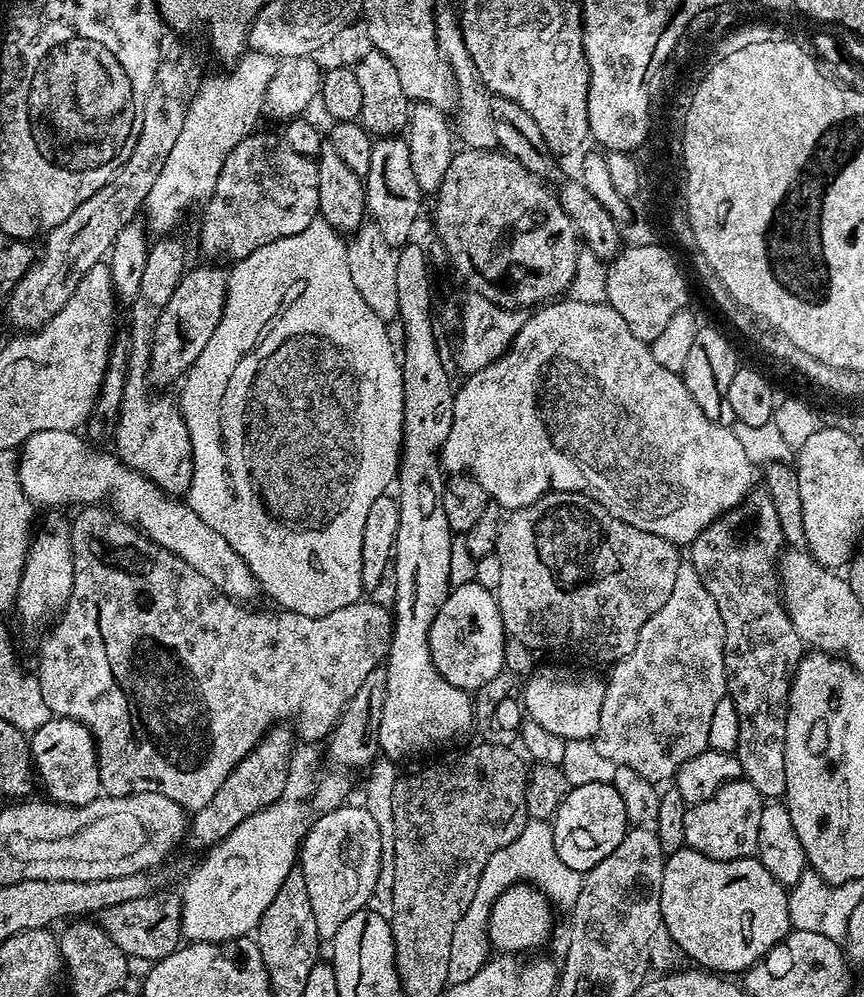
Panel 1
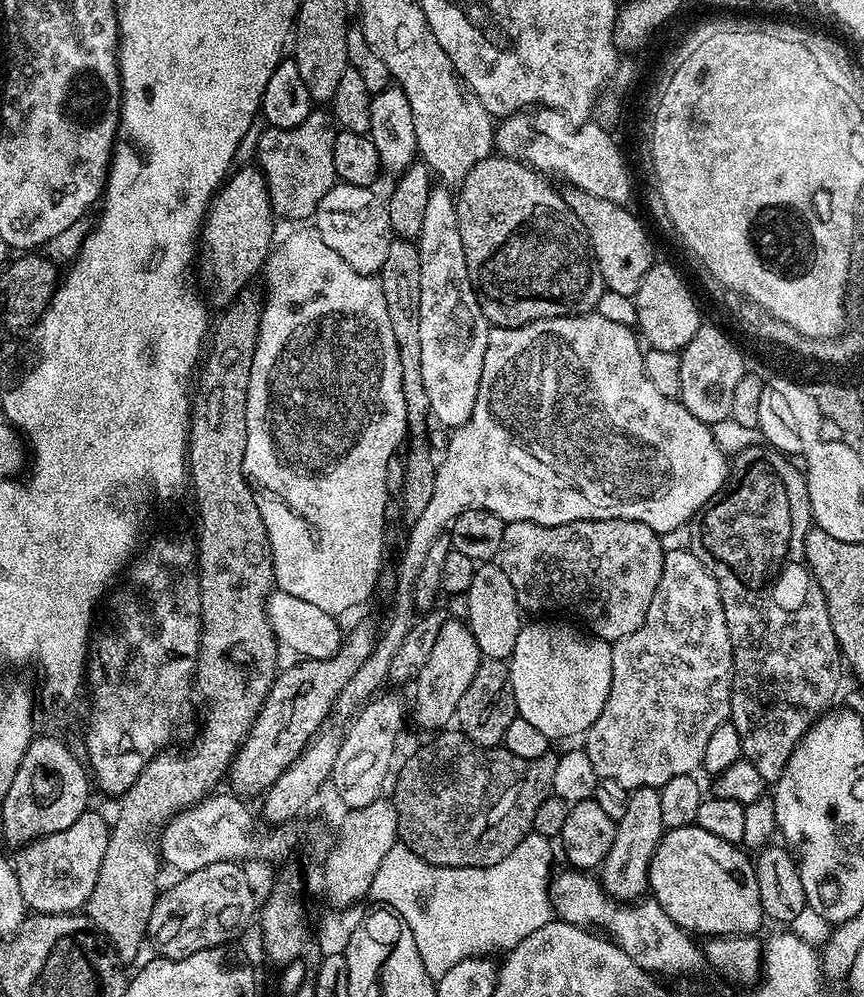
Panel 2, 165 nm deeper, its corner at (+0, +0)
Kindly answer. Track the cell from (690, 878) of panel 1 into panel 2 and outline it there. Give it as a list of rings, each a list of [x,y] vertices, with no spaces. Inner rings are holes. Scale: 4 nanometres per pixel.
[[[695,824],[667,829],[650,862],[651,895],[676,925],[697,937],[759,933],[760,923],[765,923],[766,917],[759,896],[756,865],[753,857],[748,857],[742,849]]]

